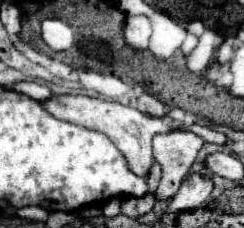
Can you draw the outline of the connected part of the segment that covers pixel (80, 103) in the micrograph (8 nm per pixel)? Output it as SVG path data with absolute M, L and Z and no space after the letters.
M57 95L57 97L49 99L49 101L45 101L43 105L57 119L65 119L65 121L71 121L75 125L81 125L85 129L93 129L93 131L105 133L115 143L115 147L125 155L129 167L139 177L145 177L149 173L153 161L155 161L155 157L151 153L151 139L157 133L168 133L173 129L183 129L194 132L196 135L201 136L202 139L205 139L205 141L209 141L209 143L221 143L221 145L225 143L225 137L220 132L211 131L211 128L199 123L187 127L186 124L170 118L167 114L163 117L154 117L133 107L115 103L115 101L93 99L93 97L85 97L85 95Z

